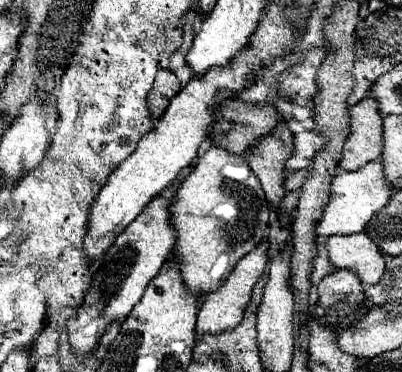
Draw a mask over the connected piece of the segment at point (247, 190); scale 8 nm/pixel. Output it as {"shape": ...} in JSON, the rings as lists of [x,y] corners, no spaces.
{"shape":[[[212,146],[186,176],[170,208],[178,234],[172,254],[182,262],[182,278],[194,294],[202,296],[220,286],[236,262],[264,238],[270,206],[260,196],[266,194],[246,158],[222,146]]]}

